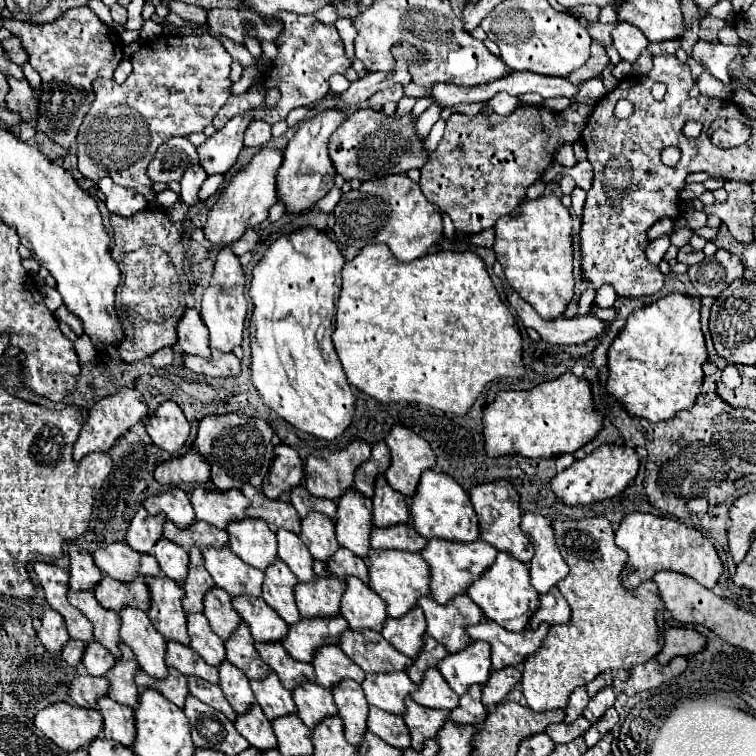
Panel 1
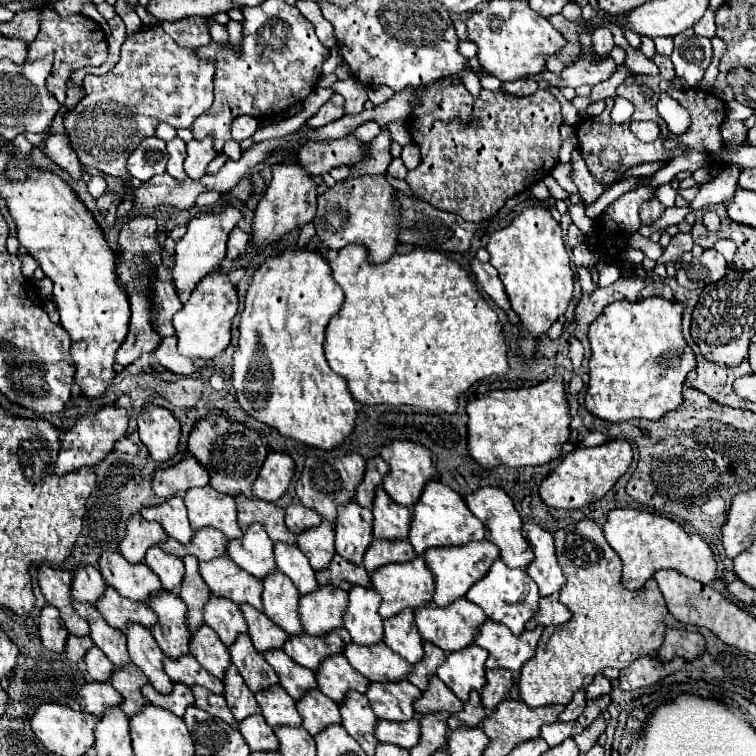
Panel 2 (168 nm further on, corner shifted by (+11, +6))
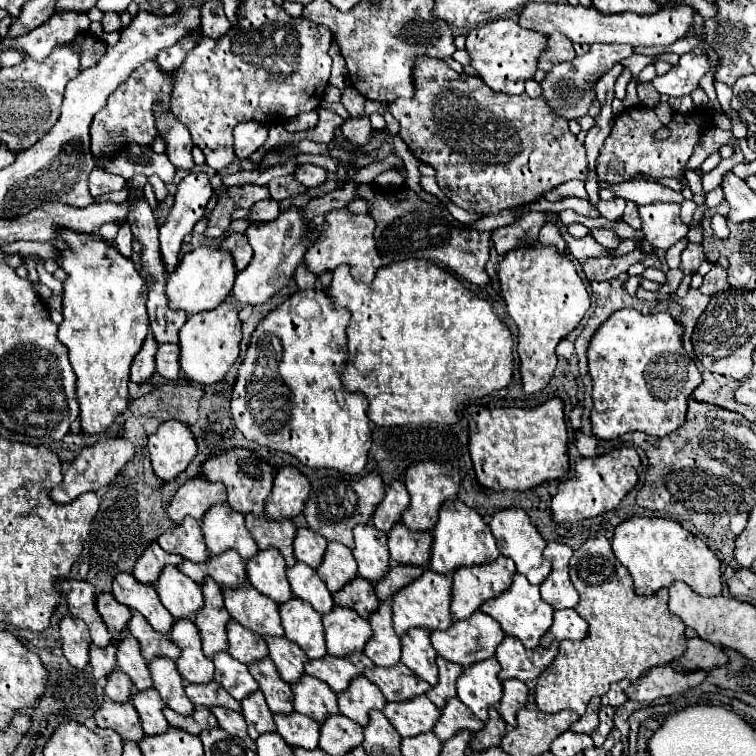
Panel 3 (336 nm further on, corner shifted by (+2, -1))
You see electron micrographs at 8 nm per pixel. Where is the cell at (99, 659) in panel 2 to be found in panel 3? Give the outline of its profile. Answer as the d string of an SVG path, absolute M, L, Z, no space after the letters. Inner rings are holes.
M114 669L104 687L104 695L108 695L116 703L124 703L132 697L132 681L126 677L126 673Z

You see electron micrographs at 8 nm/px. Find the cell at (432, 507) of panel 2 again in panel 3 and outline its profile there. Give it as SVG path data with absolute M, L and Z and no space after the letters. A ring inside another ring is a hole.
M458 499L444 501L444 505L440 507L438 523L432 529L432 537L434 541L432 541L432 553L430 553L430 569L436 573L450 575L458 567L488 563L500 555L496 549L494 535L490 533L490 527L484 523L484 519Z

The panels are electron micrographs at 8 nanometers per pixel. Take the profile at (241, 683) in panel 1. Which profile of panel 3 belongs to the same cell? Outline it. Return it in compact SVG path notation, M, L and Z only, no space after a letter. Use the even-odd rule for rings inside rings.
M260 689L250 693L248 697L244 697L240 701L240 707L242 707L242 715L248 723L248 733L252 739L260 737L262 733L276 731L276 725L272 721L272 713L270 713Z

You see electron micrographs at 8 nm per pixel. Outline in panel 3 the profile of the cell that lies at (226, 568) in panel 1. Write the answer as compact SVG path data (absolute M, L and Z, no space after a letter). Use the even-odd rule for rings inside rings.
M250 583L242 585L242 589L222 589L222 597L230 617L240 625L258 635L284 635L278 605L258 593Z

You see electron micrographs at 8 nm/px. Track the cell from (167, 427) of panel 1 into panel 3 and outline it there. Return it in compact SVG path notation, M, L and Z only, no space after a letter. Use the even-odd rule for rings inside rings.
M164 421L148 437L148 449L154 473L168 481L182 473L196 455L194 435L180 421Z

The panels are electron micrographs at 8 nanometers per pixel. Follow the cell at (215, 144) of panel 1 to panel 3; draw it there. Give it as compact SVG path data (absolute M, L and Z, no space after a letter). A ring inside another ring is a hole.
M188 173L176 189L176 201L170 209L166 221L160 227L160 251L162 261L170 271L178 265L178 251L182 239L192 233L194 223L204 215L206 203L214 189L210 185L208 173Z

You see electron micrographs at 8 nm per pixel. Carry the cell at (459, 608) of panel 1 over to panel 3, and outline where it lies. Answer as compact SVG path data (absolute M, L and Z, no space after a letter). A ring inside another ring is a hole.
M476 611L470 619L464 621L454 621L448 629L444 631L432 631L432 645L436 649L436 653L448 661L454 661L462 667L468 667L476 661L484 661L488 657L494 657L496 647L500 645L500 641L504 639L504 631L498 625L498 621L490 619L490 615L484 615L482 611Z

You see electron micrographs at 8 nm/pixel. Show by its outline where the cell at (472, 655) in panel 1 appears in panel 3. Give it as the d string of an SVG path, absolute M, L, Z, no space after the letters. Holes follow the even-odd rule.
M490 657L466 667L456 681L458 699L482 721L488 721L488 707L496 705L502 697L498 671L500 663Z

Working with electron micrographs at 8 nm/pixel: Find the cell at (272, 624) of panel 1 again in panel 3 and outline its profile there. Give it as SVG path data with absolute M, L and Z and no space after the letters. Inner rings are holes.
M264 637L268 651L270 651L270 659L274 661L280 677L286 683L296 683L300 679L300 675L304 673L304 663L308 661L306 653L302 653L302 649L298 649L298 645L294 645L290 639L282 637Z

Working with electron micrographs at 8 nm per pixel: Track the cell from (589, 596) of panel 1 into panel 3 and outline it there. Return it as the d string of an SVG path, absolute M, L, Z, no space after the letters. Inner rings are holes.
M590 537L586 543L582 543L580 549L574 551L570 559L570 579L580 595L580 601L574 609L590 625L588 635L582 641L560 643L558 655L546 667L546 671L540 673L536 681L536 705L540 711L546 713L558 713L570 709L582 715L592 697L602 697L604 693L608 693L610 683L616 683L620 679L636 681L644 671L678 659L686 649L686 637L684 637L686 625L682 623L680 617L670 613L668 589L660 589L650 597L640 597L634 593L632 577L628 569L622 563L618 563L618 559L614 557L610 541L606 537Z

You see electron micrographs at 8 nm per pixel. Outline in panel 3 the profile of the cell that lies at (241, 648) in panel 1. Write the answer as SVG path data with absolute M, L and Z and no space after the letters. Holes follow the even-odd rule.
M264 657L262 661L254 661L254 665L248 665L252 677L258 681L260 691L266 697L266 703L270 707L272 713L292 713L292 689L290 685L286 685L286 681L282 681L282 677L278 675L274 663Z

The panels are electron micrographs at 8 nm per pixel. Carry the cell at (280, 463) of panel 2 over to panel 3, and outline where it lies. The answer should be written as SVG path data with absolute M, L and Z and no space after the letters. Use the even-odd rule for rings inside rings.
M284 465L274 477L274 487L266 499L264 511L270 519L294 517L304 509L304 501L310 493L310 481L296 467Z

